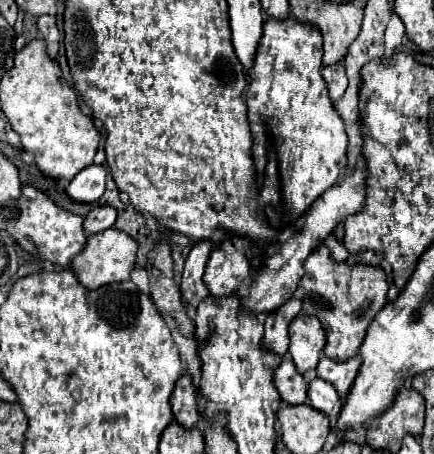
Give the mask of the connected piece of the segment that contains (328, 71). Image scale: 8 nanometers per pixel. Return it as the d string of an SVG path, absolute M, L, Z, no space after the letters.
M342 62L322 68L322 78L324 78L324 82L328 82L328 94L330 94L332 102L338 102L346 90L346 86L348 86L346 70L344 70Z

